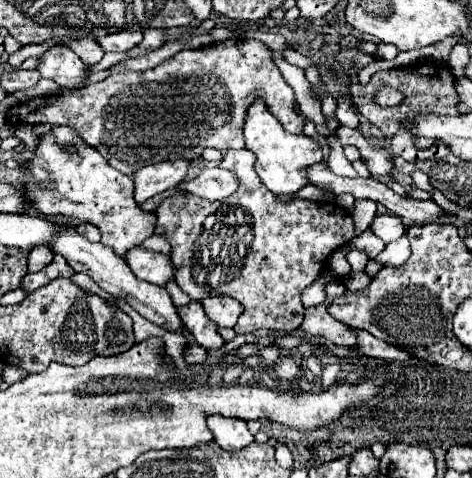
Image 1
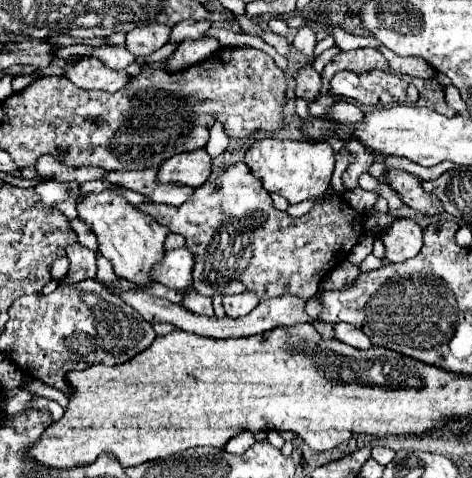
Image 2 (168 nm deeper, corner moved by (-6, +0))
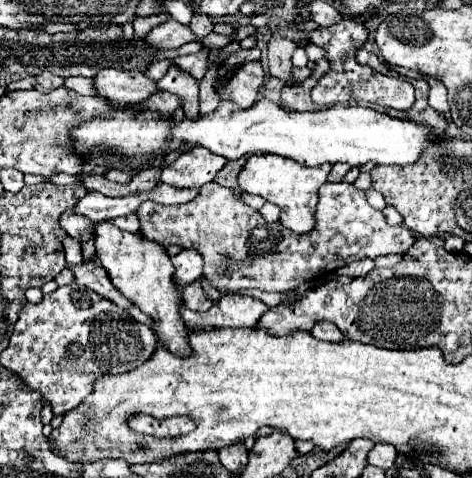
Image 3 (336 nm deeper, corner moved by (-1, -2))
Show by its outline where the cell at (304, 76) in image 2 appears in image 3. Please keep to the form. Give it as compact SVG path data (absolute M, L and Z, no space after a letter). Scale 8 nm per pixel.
M273 35L267 41L267 61L269 61L269 75L275 75L279 79L283 79L287 85L295 85L295 81L291 81L291 55L295 51L295 43L287 37L281 35Z

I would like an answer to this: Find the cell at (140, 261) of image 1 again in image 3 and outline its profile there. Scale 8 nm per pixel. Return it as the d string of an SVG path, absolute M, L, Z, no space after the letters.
M183 249L171 261L173 261L173 267L175 267L175 283L179 287L189 285L203 275L203 259L193 249Z

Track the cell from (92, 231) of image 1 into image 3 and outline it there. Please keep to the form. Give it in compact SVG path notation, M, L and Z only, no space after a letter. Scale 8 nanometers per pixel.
M73 209L65 211L65 215L61 215L61 227L67 231L67 235L79 239L81 243L93 235L93 223L87 217L75 213Z

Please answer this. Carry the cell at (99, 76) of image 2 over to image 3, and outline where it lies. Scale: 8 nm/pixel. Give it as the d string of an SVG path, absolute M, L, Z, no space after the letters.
M101 69L95 77L95 87L101 97L125 105L143 103L159 91L157 81L147 77L143 71L117 71Z

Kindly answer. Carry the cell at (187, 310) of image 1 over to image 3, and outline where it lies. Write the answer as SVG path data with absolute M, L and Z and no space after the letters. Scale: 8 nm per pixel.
M193 281L187 287L183 287L183 301L185 307L193 311L209 311L215 305L215 301L203 291L203 285L199 281Z

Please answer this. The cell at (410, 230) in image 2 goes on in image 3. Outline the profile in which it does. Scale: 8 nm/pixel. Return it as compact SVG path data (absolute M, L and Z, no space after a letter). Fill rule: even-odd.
M207 183L207 185L205 185L205 186L203 186L203 187L201 187L201 193L199 193L199 195L197 195L197 197L195 197L195 199L193 199L193 201L189 201L189 203L185 203L185 205L175 205L175 207L173 207L173 205L159 205L159 203L153 203L153 201L145 201L145 203L141 203L141 207L139 207L139 209L137 209L137 215L139 215L139 221L141 221L141 233L143 233L143 235L145 235L145 239L149 239L149 241L155 241L155 243L159 243L159 245L161 245L161 247L169 247L169 245L181 245L181 247L193 247L193 249L197 249L197 251L199 251L199 253L201 253L201 257L203 257L203 261L205 261L205 273L203 273L203 275L205 275L205 279L207 279L207 281L209 281L209 283L211 283L211 287L215 287L215 289L221 289L221 291L227 291L227 289L229 289L229 291L241 291L241 289L261 289L261 291L267 291L267 293L287 293L287 291L291 291L291 289L295 289L295 287L299 287L299 285L301 285L301 283L311 283L311 281L315 281L315 279L321 279L321 277L327 277L327 275L331 275L331 273L335 273L335 271L337 271L337 269L341 269L341 267L345 267L345 265L349 265L349 263L353 263L353 261L359 261L359 259L365 259L365 257L369 257L369 259L375 259L375 257L379 257L379 255L393 255L393 253L405 253L405 251L407 251L407 249L409 249L409 247L411 247L411 245L413 245L413 243L415 243L415 235L413 235L413 231L409 231L409 229L407 229L407 227L403 227L403 225L399 225L399 227L391 227L391 225L389 225L389 223L387 223L387 221L385 221L385 217L383 217L383 213L381 213L381 211L375 211L375 209L373 209L373 207L371 207L371 205L369 205L369 203L367 203L367 199L365 199L365 191L361 191L361 189L357 189L357 187L353 187L353 185L347 185L347 183L325 183L325 185L323 185L323 187L321 187L321 191L319 191L319 205L317 205L317 227L315 227L315 229L313 229L313 231L311 231L311 233L309 233L309 235L297 235L297 233L293 233L293 231L287 231L287 229L283 229L283 227L281 227L281 233L277 233L277 231L275 231L275 229L273 229L273 227L279 227L279 225L271 225L271 223L267 223L267 221L263 221L263 217L259 217L259 213L257 213L257 211L255 211L255 209L251 209L251 207L249 207L249 205L245 205L245 203L243 203L243 201L241 201L241 199L239 199L239 195L237 195L237 193L235 193L235 191L233 191L233 189L227 189L227 187L223 187L223 185L217 185L217 183ZM257 227L259 227L259 229L261 229L261 231L265 231L265 229L273 229L273 233L253 233L253 231L255 231L255 229L257 229Z

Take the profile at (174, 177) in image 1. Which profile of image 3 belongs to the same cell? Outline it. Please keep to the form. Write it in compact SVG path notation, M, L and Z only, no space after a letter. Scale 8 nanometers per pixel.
M197 147L197 151L181 153L169 167L165 167L161 181L179 189L203 187L205 183L217 177L225 163L227 163L225 157L205 147Z

